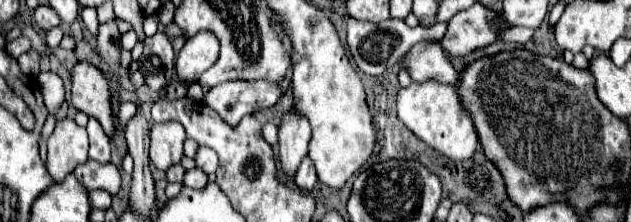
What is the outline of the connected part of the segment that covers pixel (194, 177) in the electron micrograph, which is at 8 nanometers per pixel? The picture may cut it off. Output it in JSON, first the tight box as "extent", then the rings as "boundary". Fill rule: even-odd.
{"extent":[182,168,208,188],"boundary":[[[192,168],[192,170],[186,170],[182,184],[188,188],[204,188],[208,184],[208,176],[202,170]]]}

